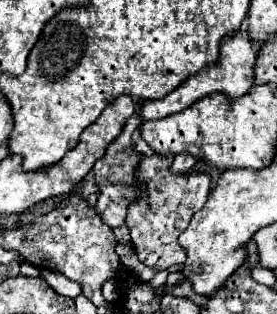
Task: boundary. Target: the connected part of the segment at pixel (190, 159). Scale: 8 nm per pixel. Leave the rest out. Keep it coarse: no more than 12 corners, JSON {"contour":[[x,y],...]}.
{"contour":[[178,153],[172,173],[186,173],[194,167],[196,157]]}

